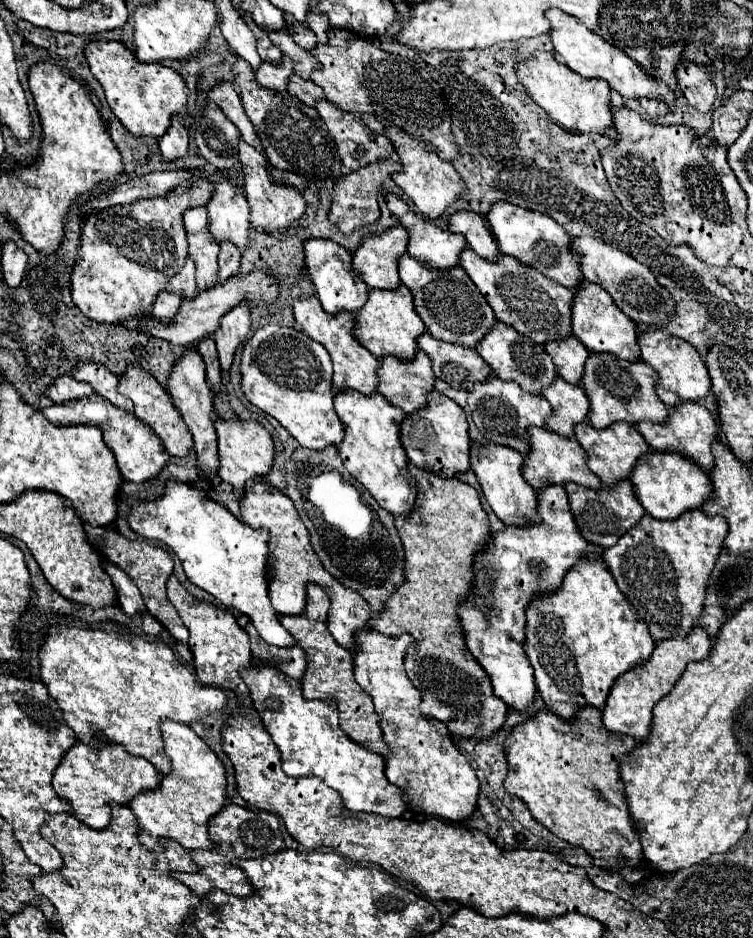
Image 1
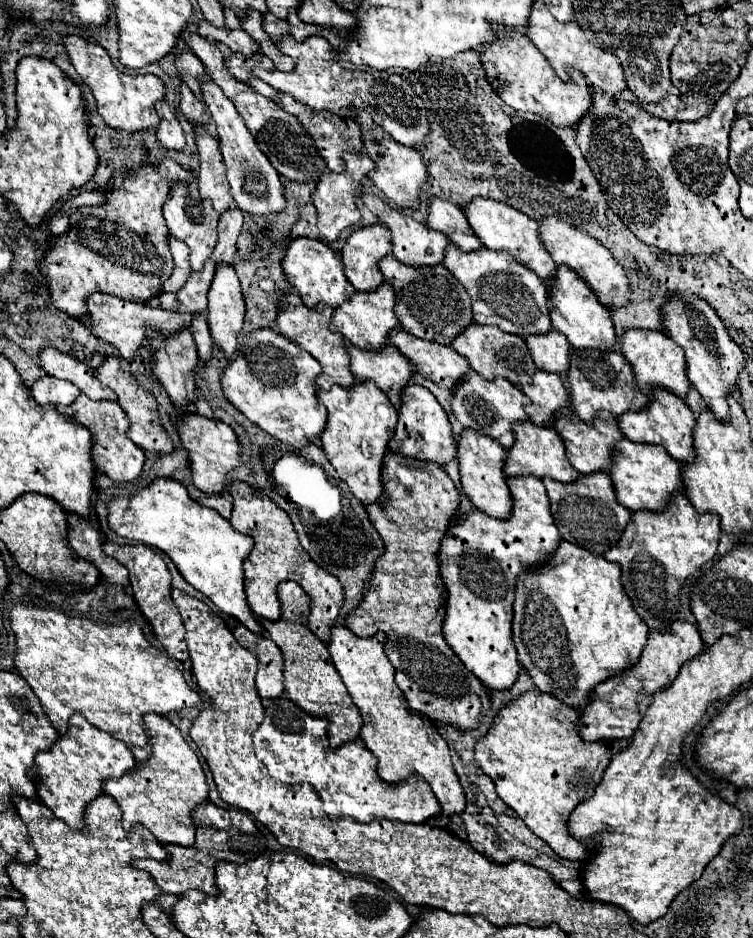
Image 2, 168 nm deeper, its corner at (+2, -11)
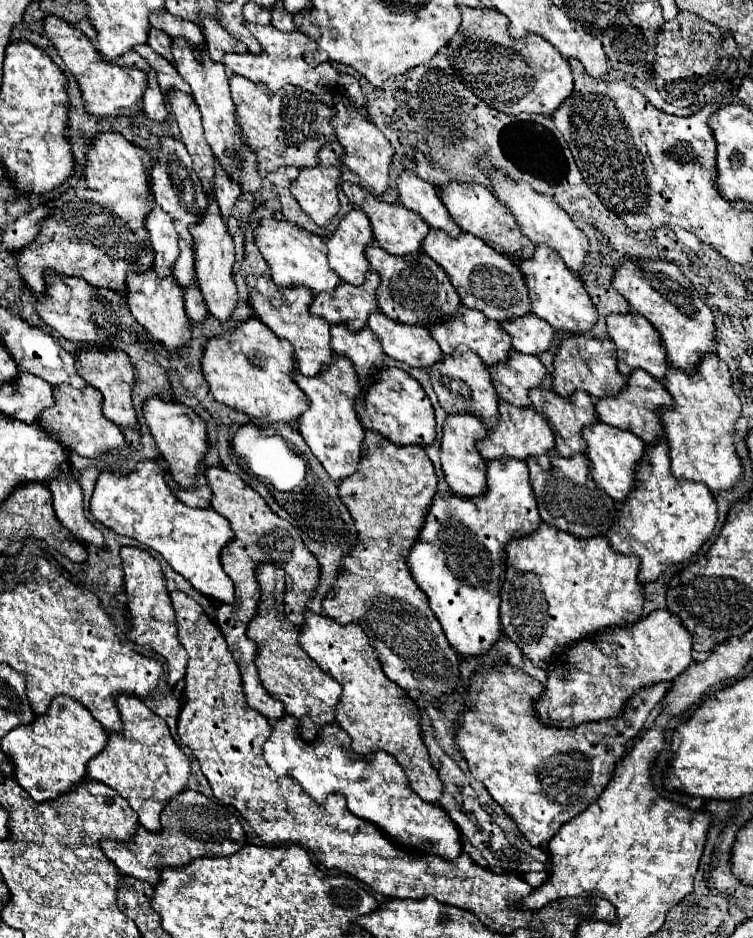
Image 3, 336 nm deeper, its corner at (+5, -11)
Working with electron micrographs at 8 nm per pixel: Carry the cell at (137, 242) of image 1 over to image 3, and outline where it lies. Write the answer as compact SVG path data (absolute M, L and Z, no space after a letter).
M106 132L106 136L98 136L86 152L88 164L84 170L84 178L58 200L52 202L54 214L42 222L42 230L36 236L34 244L26 246L18 254L18 270L22 278L32 288L34 294L46 294L46 274L58 272L60 276L80 276L92 286L106 286L110 290L122 292L126 290L128 272L146 272L154 266L154 250L150 244L150 236L146 230L146 216L154 208L152 192L150 192L150 170L154 166L152 156L140 148L130 144L126 138Z

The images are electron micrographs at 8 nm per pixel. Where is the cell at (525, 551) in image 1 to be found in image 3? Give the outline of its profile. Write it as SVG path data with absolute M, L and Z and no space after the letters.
M506 460L506 464L486 462L488 492L482 498L460 498L456 494L440 494L430 506L424 530L410 550L408 564L414 580L426 592L430 608L436 614L450 646L460 656L486 656L500 640L500 586L506 574L506 546L522 536L530 536L542 524L538 504L528 478L528 466L520 460Z

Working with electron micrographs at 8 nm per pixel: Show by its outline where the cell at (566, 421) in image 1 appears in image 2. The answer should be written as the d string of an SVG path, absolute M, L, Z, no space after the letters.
M535 370L531 384L517 386L531 402L525 406L529 420L537 426L553 426L555 412L569 406L569 394L557 374Z

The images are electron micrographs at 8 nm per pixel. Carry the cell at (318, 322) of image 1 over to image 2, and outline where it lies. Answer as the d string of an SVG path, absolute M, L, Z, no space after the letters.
M287 294L279 300L279 312L277 312L277 320L275 320L275 328L277 332L281 332L285 338L289 338L291 342L299 344L303 350L307 350L313 358L319 360L321 364L321 374L317 376L315 384L323 390L329 390L331 386L345 386L351 388L355 378L349 370L349 354L345 350L345 342L343 336L337 332L329 330L329 320L333 316L333 308L325 308L325 304L321 304L321 308L305 308L303 300L297 294Z

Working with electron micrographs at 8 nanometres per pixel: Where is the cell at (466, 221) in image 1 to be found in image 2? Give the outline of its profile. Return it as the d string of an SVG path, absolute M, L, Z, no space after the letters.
M431 198L431 206L427 212L427 226L443 232L449 238L449 242L459 246L463 252L479 250L483 246L479 238L473 234L461 208L455 206L453 202Z

